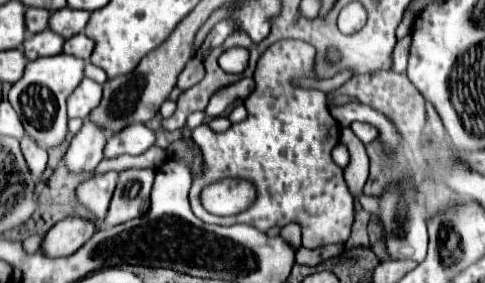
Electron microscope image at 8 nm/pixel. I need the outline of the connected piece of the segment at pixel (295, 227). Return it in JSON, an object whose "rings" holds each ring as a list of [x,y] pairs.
{"rings":[[[287,224],[287,226],[283,226],[281,236],[283,236],[289,244],[293,244],[295,248],[301,246],[301,226],[299,226],[299,224]]]}

